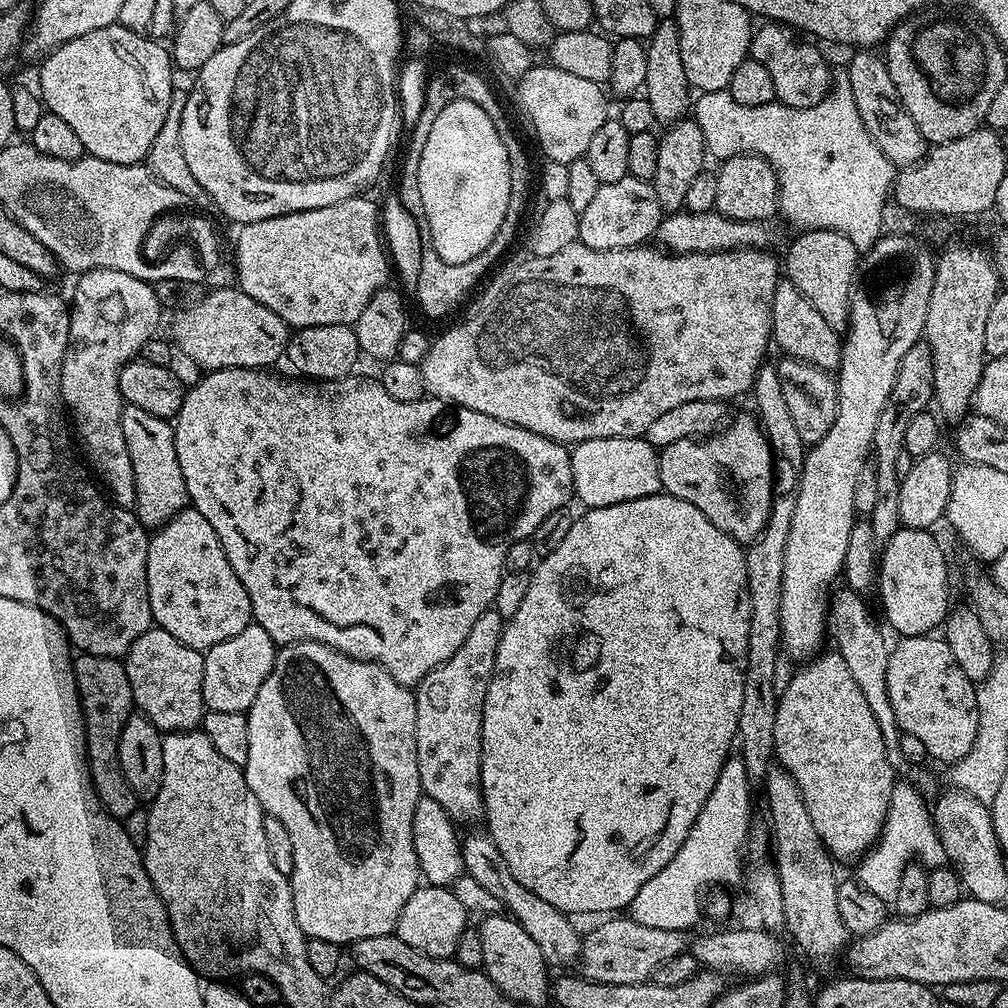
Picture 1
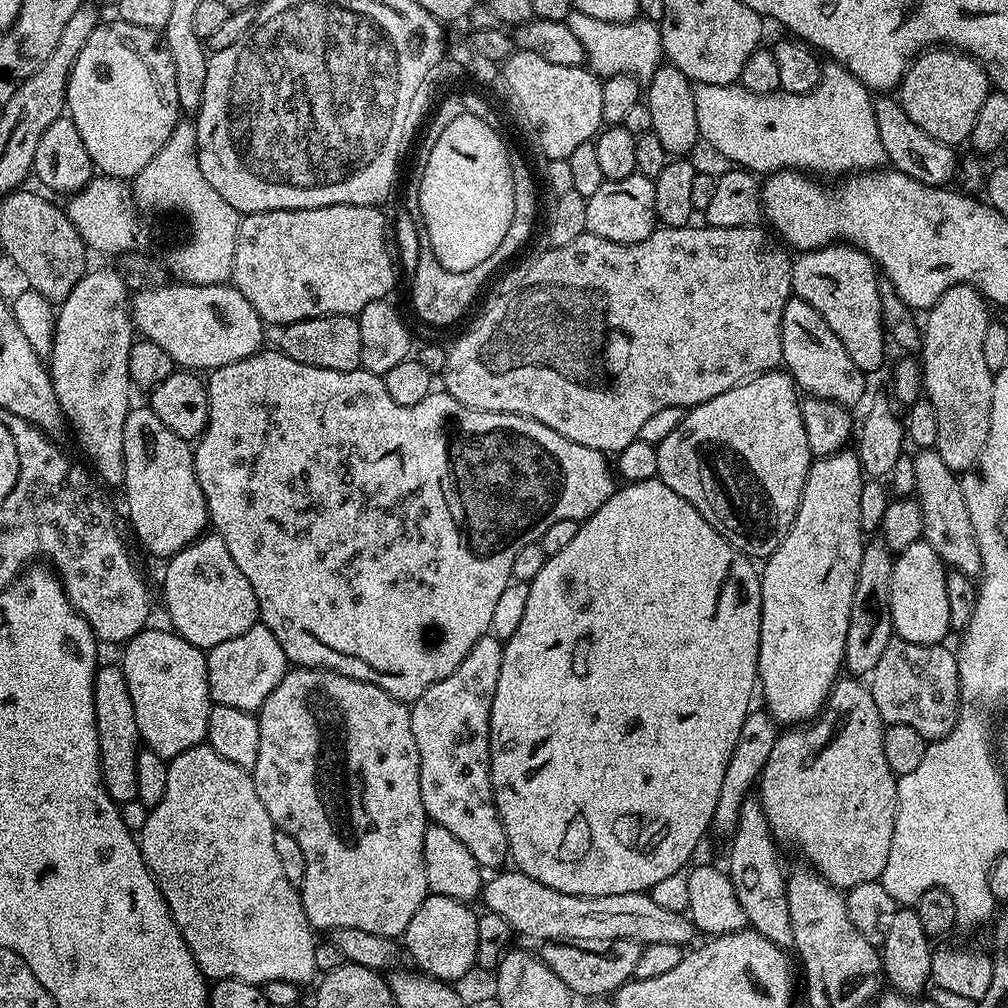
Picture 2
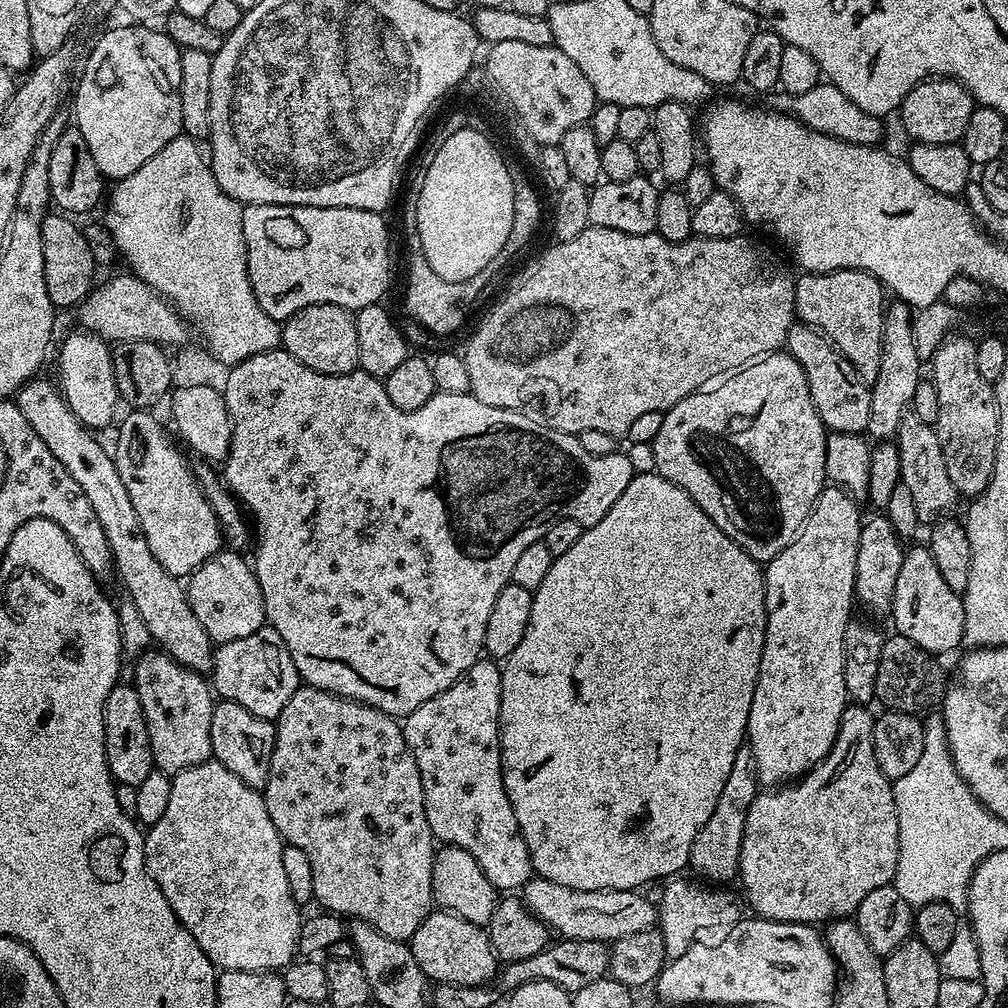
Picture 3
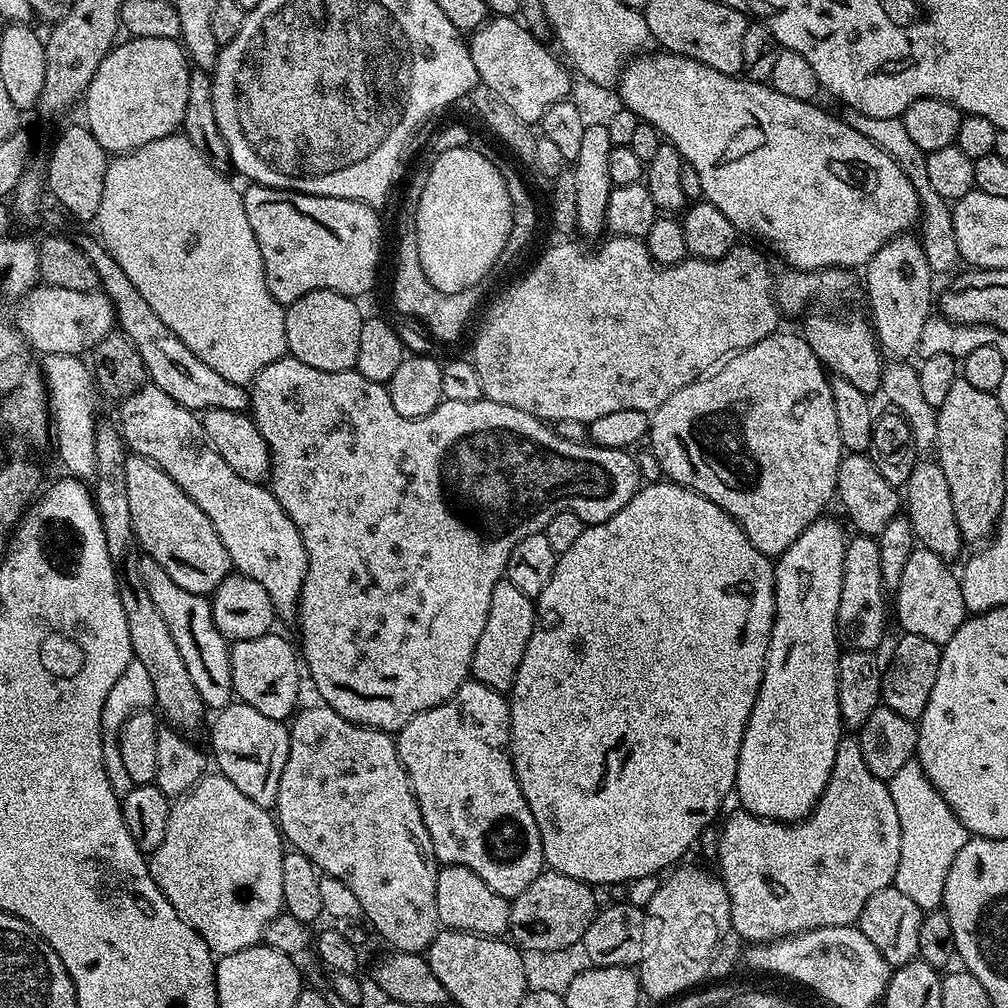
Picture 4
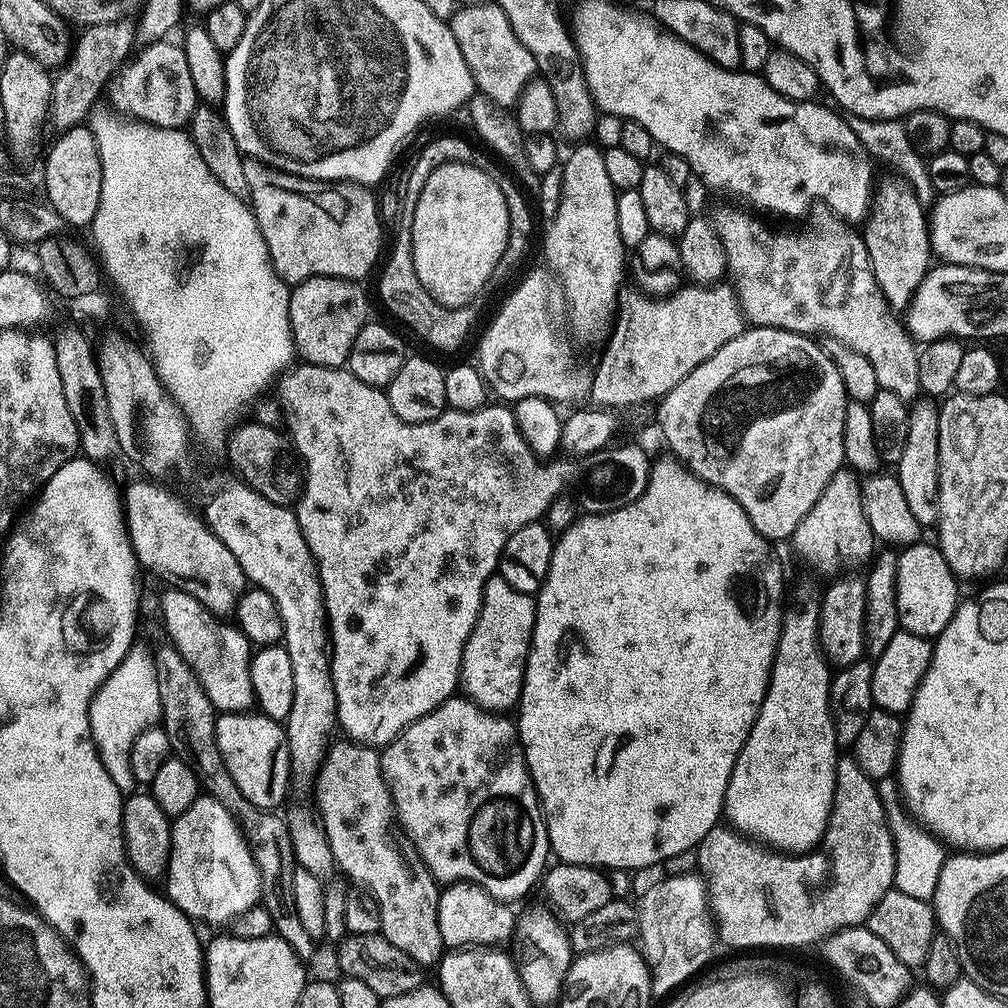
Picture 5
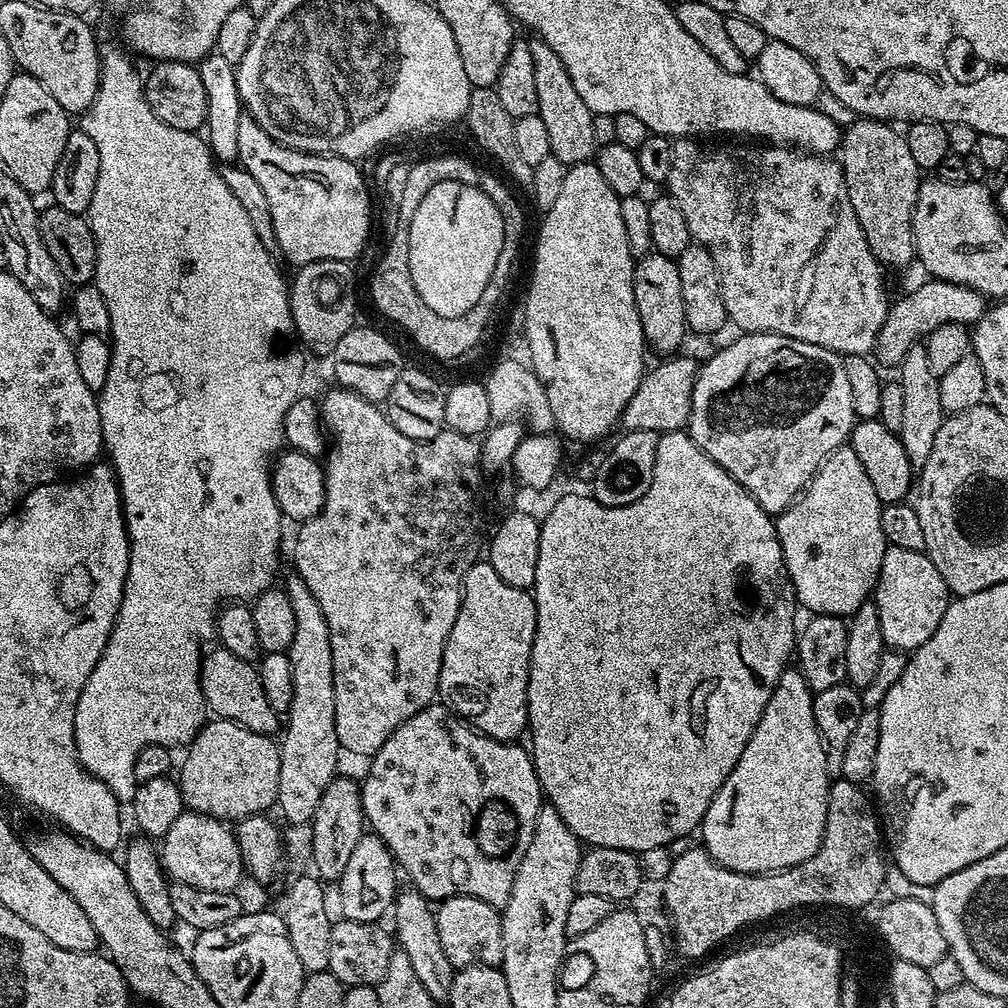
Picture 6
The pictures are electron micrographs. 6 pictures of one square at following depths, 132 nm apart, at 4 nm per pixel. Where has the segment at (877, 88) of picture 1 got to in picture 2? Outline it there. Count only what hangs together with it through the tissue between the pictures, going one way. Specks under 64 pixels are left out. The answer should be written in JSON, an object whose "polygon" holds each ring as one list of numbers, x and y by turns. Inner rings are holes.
{"polygon":[[880,94,874,100,874,118,878,120,878,138,882,138,882,147,885,148,888,155,888,164,895,171,902,174,910,174,910,178,918,178,918,182,944,186,949,183,948,179,952,175,957,175,958,160,949,145,938,142,926,134,902,110,899,99,892,94]]}

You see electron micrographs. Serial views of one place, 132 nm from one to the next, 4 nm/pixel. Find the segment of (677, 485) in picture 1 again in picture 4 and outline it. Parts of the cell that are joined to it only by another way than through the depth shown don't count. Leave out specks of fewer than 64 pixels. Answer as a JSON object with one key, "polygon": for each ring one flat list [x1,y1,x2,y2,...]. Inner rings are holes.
{"polygon":[[777,330,772,335,762,338,749,348,743,348,723,361,711,374,696,380,692,384,682,386,662,406,651,413,650,416,650,449,658,462,661,463,663,475,671,483,680,484,683,488,694,490,702,494,710,502,714,502,726,514,734,516,743,530,750,538,750,542,759,552,769,558,778,558,788,549,797,538,801,536,815,520,825,515,824,507,833,503,836,496,836,479,838,478,838,466,840,459,846,455,846,449,842,438,838,434,838,414,834,414,834,398,832,397,832,381,820,359,810,350,810,346,804,341,803,335]]}

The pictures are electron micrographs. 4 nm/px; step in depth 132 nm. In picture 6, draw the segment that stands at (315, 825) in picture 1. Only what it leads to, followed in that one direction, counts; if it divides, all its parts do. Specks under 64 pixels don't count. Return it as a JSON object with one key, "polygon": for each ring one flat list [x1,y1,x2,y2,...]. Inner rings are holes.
{"polygon":[[401,891,394,901,394,916,396,912,394,934,398,939,399,949,410,958,414,974,418,974,418,982,426,986,426,994,430,994,430,998,435,1000,447,1001,458,969,450,962,450,958,446,958,446,950,442,950,442,938,438,938,433,905,421,892,407,891]]}

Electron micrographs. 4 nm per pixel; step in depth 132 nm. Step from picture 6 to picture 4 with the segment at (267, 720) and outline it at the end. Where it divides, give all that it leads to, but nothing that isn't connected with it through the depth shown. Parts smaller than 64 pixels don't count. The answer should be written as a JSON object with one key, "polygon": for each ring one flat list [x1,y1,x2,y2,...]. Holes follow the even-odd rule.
{"polygon":[[141,555,140,569,146,582,146,590,150,592,151,601,154,602,154,606,158,606,158,614,162,614,162,618,166,618,166,626,170,626,170,634,174,634,174,642,178,645,178,654,182,654,182,662,186,662,186,670,194,681,194,690,198,690,202,702,209,709,227,708,234,700,230,644,218,630,218,626,214,626,211,603,205,597,190,594,190,590,182,590,182,586,178,586,178,582,174,582,174,578,170,578,170,574,166,574,166,570,162,570,162,566,158,562,154,562,154,558]]}

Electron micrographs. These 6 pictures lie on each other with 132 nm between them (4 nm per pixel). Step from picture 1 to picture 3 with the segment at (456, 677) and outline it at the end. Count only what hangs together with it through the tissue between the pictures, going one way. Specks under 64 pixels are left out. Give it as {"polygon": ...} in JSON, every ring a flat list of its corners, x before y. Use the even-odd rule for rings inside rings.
{"polygon":[[481,658,474,661,451,686,446,690,442,690,442,694,430,698,430,702,422,702,422,706,418,706,418,710,414,710,410,715,403,717,402,727,404,729,404,737,406,738,406,746,418,766,418,774,422,778,424,805,426,806,426,822,430,822,430,830,432,831,433,837,435,837,441,845,466,850,466,854,470,854,470,858,474,858,474,862,478,862,478,866,482,866,482,874,486,874,486,878,490,878,490,882,496,889,520,890,523,889,529,880,533,879,534,873,532,871,528,847,522,838,522,830,518,826,518,818,514,816,512,803,506,794,506,786,504,785,504,776,502,774,502,758,500,757,500,707,502,706,501,671,501,665,491,658]]}

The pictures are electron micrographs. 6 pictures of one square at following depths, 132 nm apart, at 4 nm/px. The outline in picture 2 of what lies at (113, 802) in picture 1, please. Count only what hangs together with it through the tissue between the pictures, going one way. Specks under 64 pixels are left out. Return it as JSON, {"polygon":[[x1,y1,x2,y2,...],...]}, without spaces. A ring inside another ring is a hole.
{"polygon":[[112,664,97,667,94,678,94,718,98,726,100,773,106,794,116,805,136,799,138,794,138,754,142,741,138,722,134,718,134,702,130,702,130,686,126,686,123,667]]}

